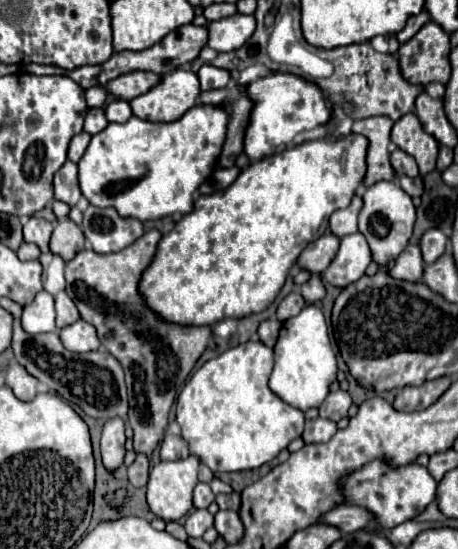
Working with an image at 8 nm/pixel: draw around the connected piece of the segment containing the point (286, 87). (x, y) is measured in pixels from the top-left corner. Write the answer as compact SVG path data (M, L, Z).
M275 72L249 84L249 90L251 98L255 98L255 110L251 112L251 122L245 134L245 154L251 160L261 160L273 154L281 144L289 144L299 132L323 126L331 118L323 88L293 74Z

